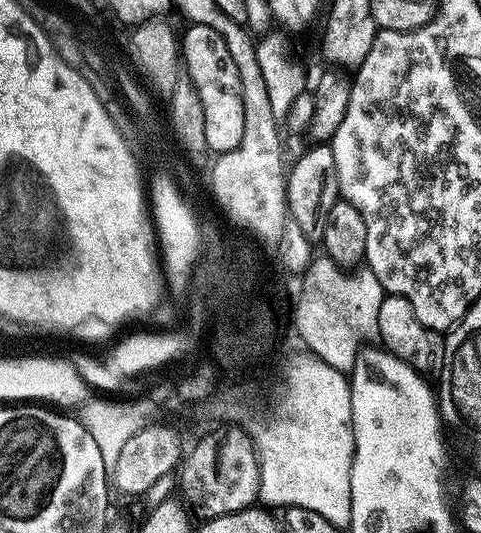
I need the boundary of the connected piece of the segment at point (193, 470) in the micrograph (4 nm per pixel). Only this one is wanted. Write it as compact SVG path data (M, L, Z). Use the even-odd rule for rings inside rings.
M227 426L223 435L206 435L181 460L182 491L191 504L202 503L203 516L227 515L259 502L261 465L250 436L242 427Z

